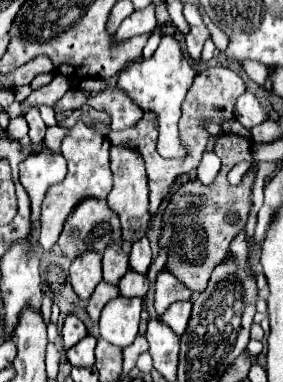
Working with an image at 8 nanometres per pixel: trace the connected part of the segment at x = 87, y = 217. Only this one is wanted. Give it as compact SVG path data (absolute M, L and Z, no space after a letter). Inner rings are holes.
M86 198L76 210L66 218L64 230L60 234L62 254L70 260L80 256L80 252L94 250L102 252L110 242L120 236L120 218L106 200Z

